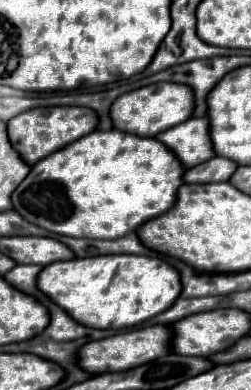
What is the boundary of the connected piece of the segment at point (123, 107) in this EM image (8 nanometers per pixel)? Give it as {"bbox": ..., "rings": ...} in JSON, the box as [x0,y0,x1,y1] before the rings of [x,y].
{"bbox":[110,81,192,137],"rings":[[[168,81],[146,85],[118,97],[110,109],[110,115],[114,127],[120,131],[140,137],[156,137],[164,129],[180,125],[180,121],[188,121],[188,117],[192,117],[192,89],[184,89],[184,85],[172,85]]]}

